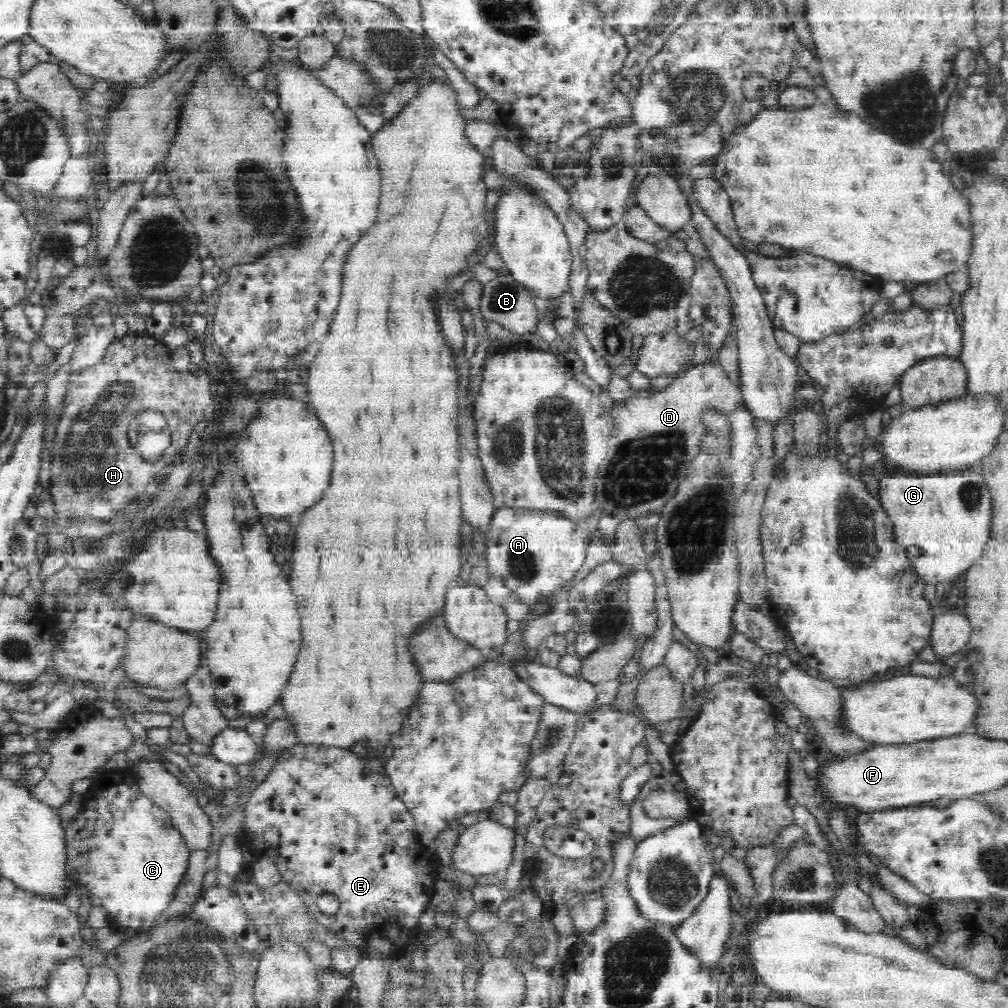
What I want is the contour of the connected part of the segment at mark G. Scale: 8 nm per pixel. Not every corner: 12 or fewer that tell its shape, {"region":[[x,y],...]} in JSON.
{"region":[[978,467],[880,480],[925,584],[982,558],[993,498]]}

